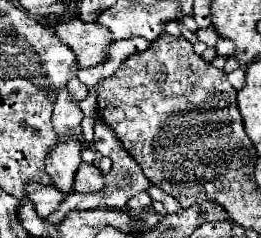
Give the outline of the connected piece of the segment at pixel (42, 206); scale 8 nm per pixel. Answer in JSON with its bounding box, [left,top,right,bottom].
[26,183,66,217]

